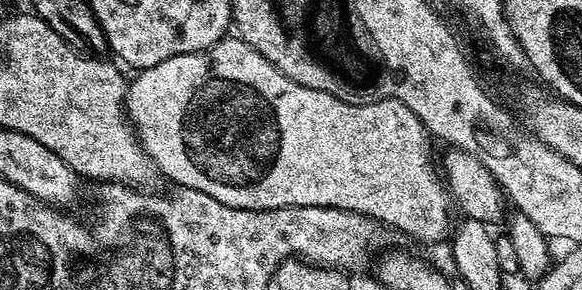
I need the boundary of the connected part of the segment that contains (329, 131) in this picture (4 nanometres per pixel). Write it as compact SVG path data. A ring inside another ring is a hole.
M237 36L223 38L208 50L189 52L173 56L169 60L161 60L161 64L148 70L140 70L134 77L135 79L130 79L125 99L128 119L152 166L160 175L164 174L169 181L175 182L171 184L176 187L193 188L197 192L205 192L205 196L213 196L213 200L221 200L221 204L246 210L272 210L290 206L324 206L348 210L354 214L364 214L367 218L376 218L392 231L400 230L401 233L408 234L419 242L439 242L452 233L453 203L437 169L436 159L435 162L431 159L433 139L421 124L421 120L413 116L413 112L409 112L409 108L405 108L405 104L401 104L395 98L376 97L375 102L346 102L324 90L301 88L301 84L293 84L289 76L281 76L281 72L277 72L277 68L273 68L273 64L269 64L269 60L261 56L261 52L249 48L249 44L245 44Z

